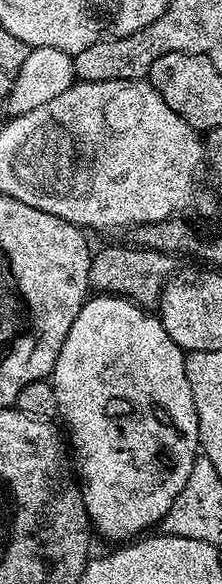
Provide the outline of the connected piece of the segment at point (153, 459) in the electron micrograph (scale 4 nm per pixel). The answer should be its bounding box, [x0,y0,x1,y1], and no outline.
[50,293,201,541]

